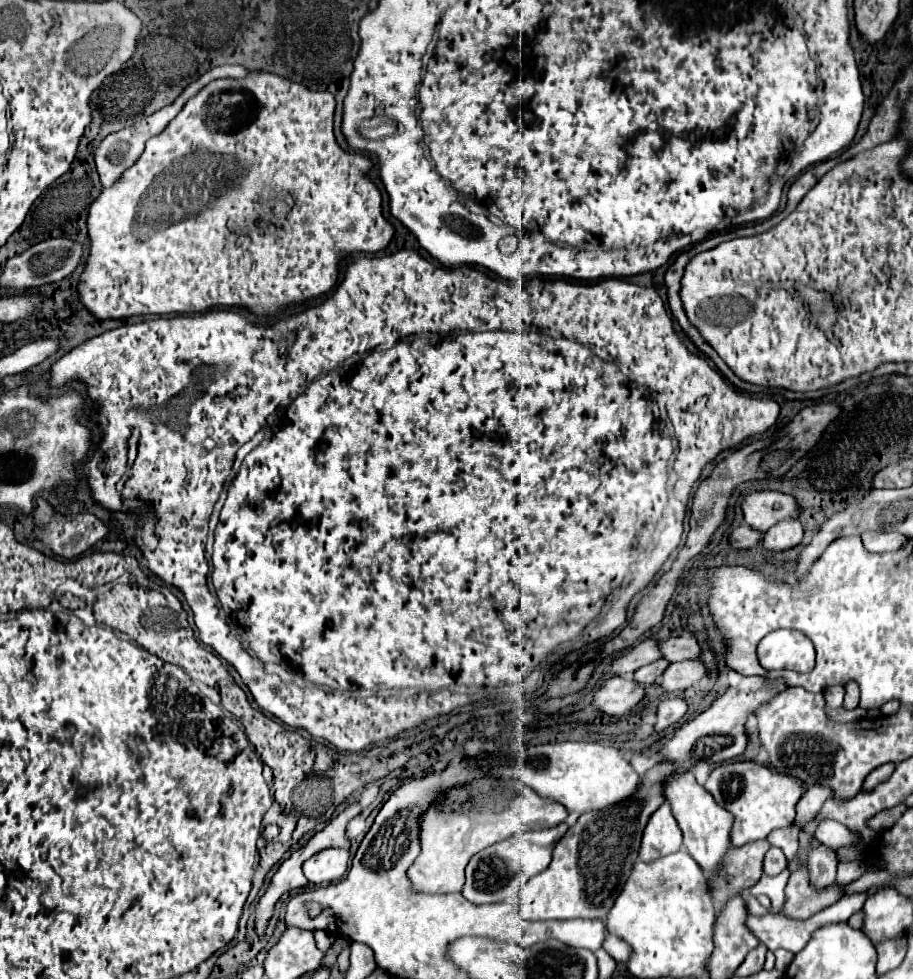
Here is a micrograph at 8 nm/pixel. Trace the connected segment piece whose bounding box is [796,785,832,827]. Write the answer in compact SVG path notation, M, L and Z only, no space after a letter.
M812 785L812 787L808 787L808 791L802 795L802 799L796 805L796 811L798 811L796 825L802 827L802 823L806 825L808 821L812 821L820 813L824 801L830 795L832 795L832 789L826 787L826 785Z

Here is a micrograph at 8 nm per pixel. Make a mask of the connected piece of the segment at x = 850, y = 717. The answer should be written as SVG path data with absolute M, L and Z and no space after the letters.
M834 686L824 693L826 701L826 713L836 723L848 723L858 721L866 717L867 711L864 709L855 709L853 712L847 712L843 707L845 689L842 686Z

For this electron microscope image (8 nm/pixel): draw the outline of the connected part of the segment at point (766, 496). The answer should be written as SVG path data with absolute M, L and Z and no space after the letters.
M756 491L744 499L742 511L744 521L752 529L766 533L776 523L798 517L800 505L792 495L780 491Z

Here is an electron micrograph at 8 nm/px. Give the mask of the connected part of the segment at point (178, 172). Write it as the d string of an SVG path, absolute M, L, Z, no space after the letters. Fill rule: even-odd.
M250 71L244 79L216 79L208 83L200 91L200 95L188 99L186 107L166 125L166 129L160 135L154 135L146 141L144 153L138 157L138 161L130 169L126 169L124 175L120 175L120 179L112 187L104 187L96 197L96 201L90 205L88 219L86 219L90 253L78 281L80 303L96 319L126 319L136 313L138 315L206 313L212 307L246 307L258 317L276 317L290 305L298 305L328 293L338 279L340 259L344 259L350 253L378 253L386 249L390 239L394 237L394 227L382 215L382 195L366 175L372 169L372 161L362 153L350 153L338 145L334 137L334 111L336 111L336 101L332 93L328 91L312 93L302 83L286 81L284 77L268 71ZM214 153L222 157L216 159L216 167L220 167L218 161L228 163L230 167L228 169L222 167L214 171L214 161L210 161L210 155ZM250 171L258 171L258 175L254 177ZM266 208L274 209L274 218L270 224L265 224L263 221Z

